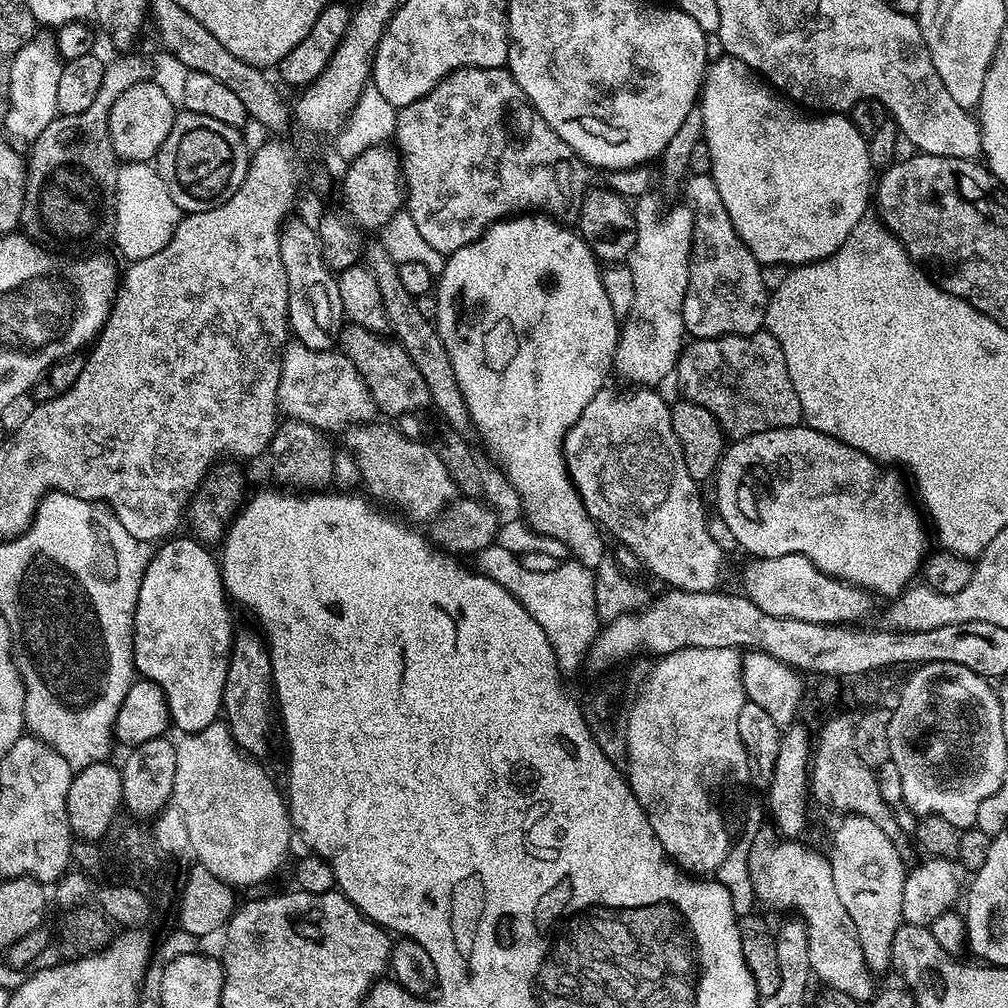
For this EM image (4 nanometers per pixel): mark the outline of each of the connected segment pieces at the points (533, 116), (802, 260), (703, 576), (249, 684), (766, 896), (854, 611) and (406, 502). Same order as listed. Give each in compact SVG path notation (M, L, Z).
M507 67L459 68L444 80L439 80L434 86L434 90L430 90L422 98L418 98L418 102L410 102L410 106L397 111L394 147L400 158L402 179L406 189L406 210L410 214L410 218L414 218L415 224L418 225L418 231L422 233L422 238L426 238L426 243L434 246L434 250L445 254L462 250L462 246L470 246L470 242L479 238L491 224L498 224L507 217L524 214L529 210L547 214L561 222L568 222L571 216L573 219L579 213L584 194L588 191L591 183L589 180L592 172L589 165L581 160L578 153L570 150L570 146L566 146L566 142L562 142L562 138L558 138L558 134L554 134L554 130L548 125L546 118L542 118L542 114L538 114L538 110L529 102L526 94L522 94L518 82L514 82Z
M727 54L721 55L721 57L721 60L713 59L709 63L707 72L704 73L698 107L702 110L702 122L704 123L702 142L708 148L712 163L710 175L714 178L714 186L718 186L718 194L722 198L722 203L726 205L726 214L730 214L730 222L734 222L734 230L738 234L738 238L742 238L742 242L750 250L750 254L754 254L754 258L761 266L768 266L768 264L799 266L825 260L827 256L832 256L837 252L842 246L842 242L846 242L850 230L854 230L854 226L858 226L858 222L865 219L867 212L864 211L870 208L870 201L874 196L874 169L870 162L867 139L858 134L858 130L854 128L847 115L809 114L807 111L793 106L783 95L773 91L757 73L753 72L750 66L746 66L746 62Z
M605 386L590 398L586 410L574 422L574 426L564 436L564 465L568 468L568 477L572 479L572 484L576 488L576 493L582 498L586 510L592 515L593 520L600 525L601 529L613 532L620 539L619 543L623 547L631 550L640 559L641 565L649 568L660 580L668 583L667 587L681 592L714 592L717 591L716 579L720 576L720 567L726 560L726 553L710 538L708 533L709 513L704 513L704 500L700 497L701 485L694 478L690 478L690 470L686 470L686 458L682 458L682 446L678 442L678 434L674 434L672 429L672 409L669 401L664 401L659 396L657 389L652 386L636 386L632 392L615 392L611 386Z
M244 628L232 637L232 653L228 656L226 686L222 690L222 720L232 737L253 758L264 758L268 752L268 731L274 728L274 693L272 667L267 643L259 631Z
M763 830L757 834L753 848L749 854L749 874L756 891L756 899L762 905L769 904L772 908L793 908L795 915L808 925L808 941L810 942L811 975L816 976L824 984L833 988L833 993L849 995L861 1002L873 999L873 973L868 971L866 958L862 956L862 946L858 946L858 934L854 930L854 922L850 922L850 914L846 914L846 906L838 898L838 890L834 887L832 861L827 855L807 848L796 838L779 840L777 833L772 830Z
M786 554L778 558L752 558L747 562L749 564L744 568L743 595L752 600L754 606L758 606L758 610L766 610L766 614L794 618L802 622L814 622L815 624L846 626L851 622L863 621L860 619L872 612L874 596L867 588L858 588L855 584L847 584L845 580L839 580L818 570L818 566L814 566L814 562L810 562L810 558L806 558L802 554Z
M369 422L349 427L343 433L343 447L356 459L360 479L364 484L368 483L367 491L377 501L385 500L380 502L385 505L393 504L388 505L393 509L401 508L405 512L403 515L410 516L408 518L411 521L431 521L457 499L455 482L450 474L446 474L446 466L442 466L442 458L434 454L431 443L424 441L423 444L420 440L411 440L398 429L380 423Z

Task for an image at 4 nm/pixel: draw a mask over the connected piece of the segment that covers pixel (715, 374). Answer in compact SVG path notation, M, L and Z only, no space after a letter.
M767 330L749 336L693 339L676 361L674 380L684 391L683 399L706 406L718 418L728 438L753 436L768 428L794 428L802 420L798 394L794 394L782 346Z

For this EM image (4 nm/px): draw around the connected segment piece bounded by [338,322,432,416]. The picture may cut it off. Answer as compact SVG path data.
M348 322L340 330L338 348L346 358L350 358L383 415L385 412L388 416L404 416L407 412L420 412L431 405L430 390L422 374L418 374L418 366L410 362L410 354L406 354L395 339Z

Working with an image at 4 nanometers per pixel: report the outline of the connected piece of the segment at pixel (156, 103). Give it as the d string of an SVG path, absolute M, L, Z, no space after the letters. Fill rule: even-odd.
M152 78L138 82L114 102L110 110L108 133L117 157L124 162L148 162L159 152L170 126L174 126L178 108L171 104L161 87Z

